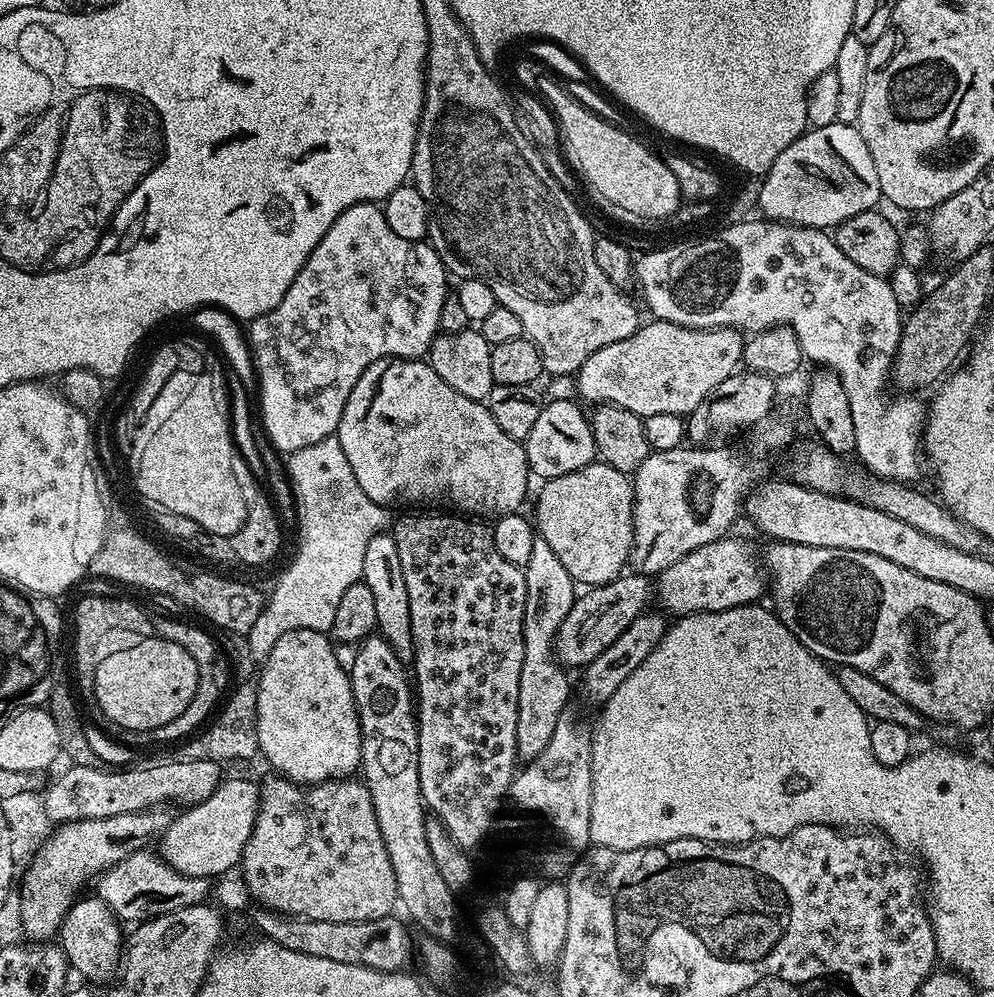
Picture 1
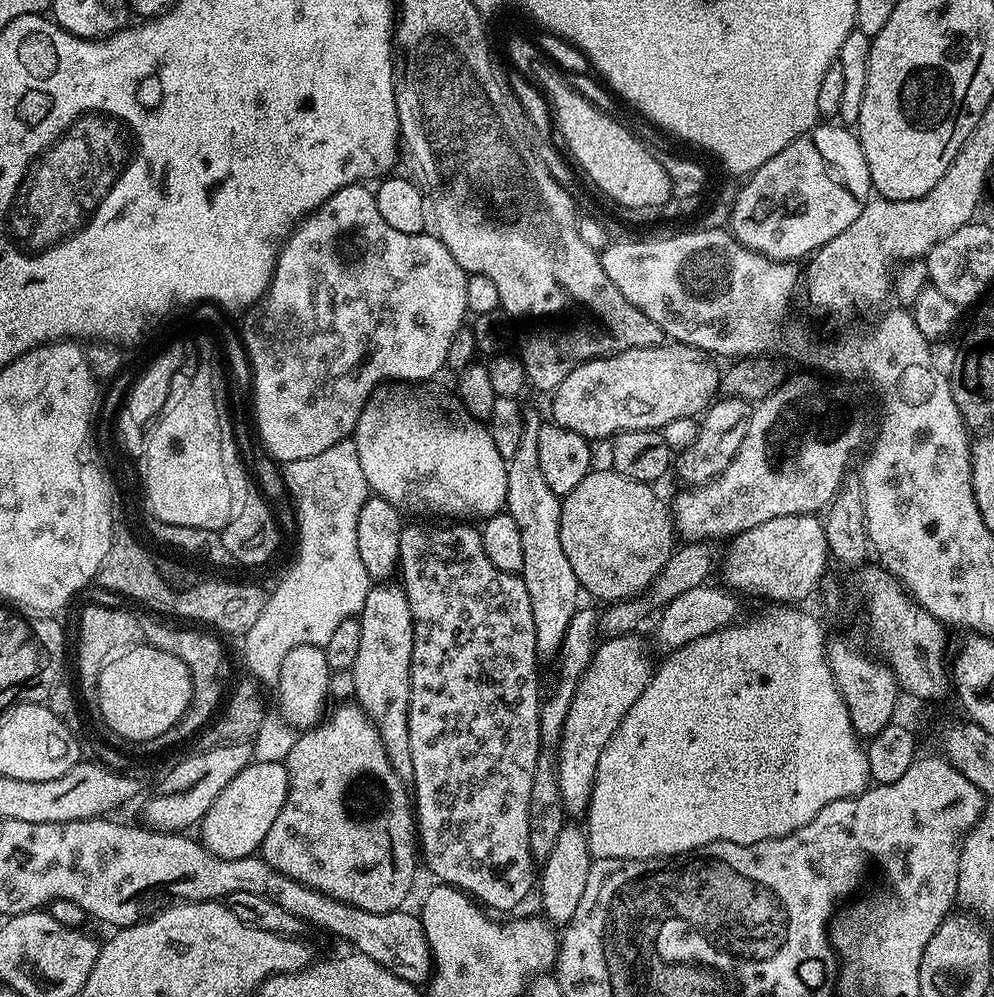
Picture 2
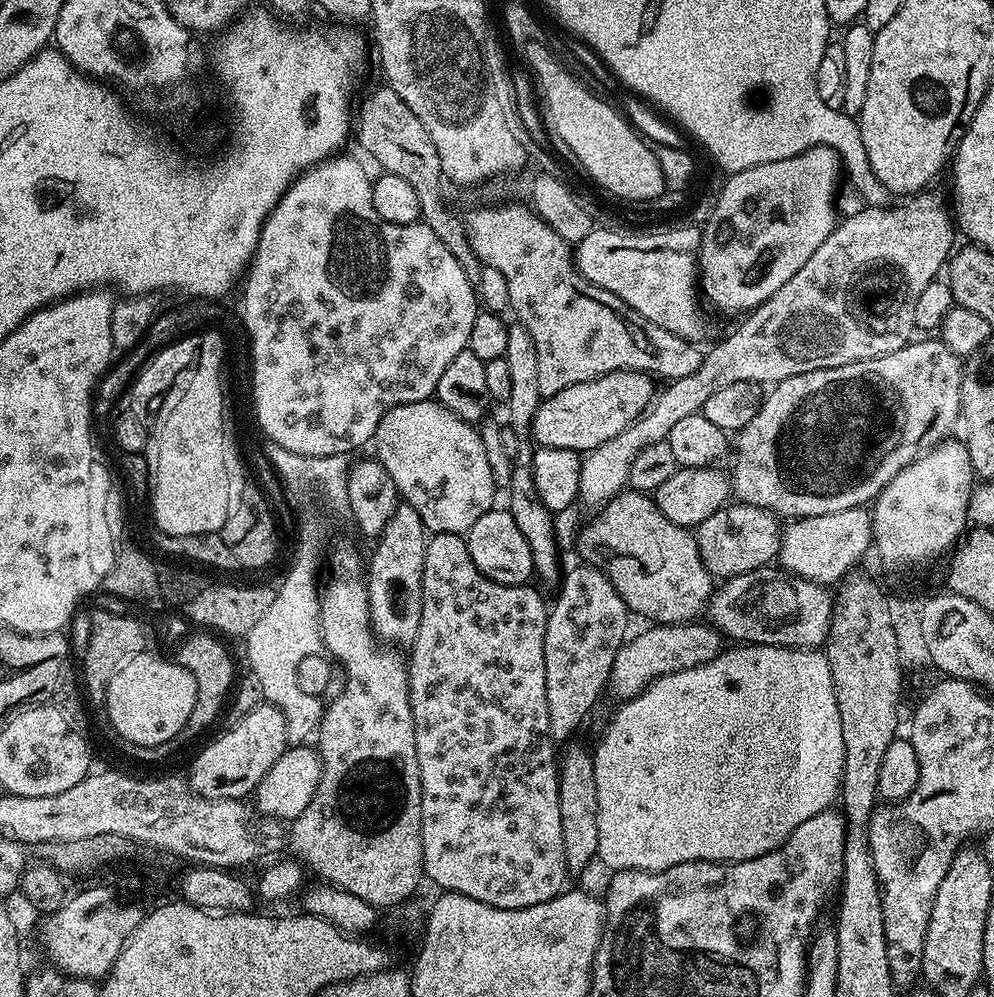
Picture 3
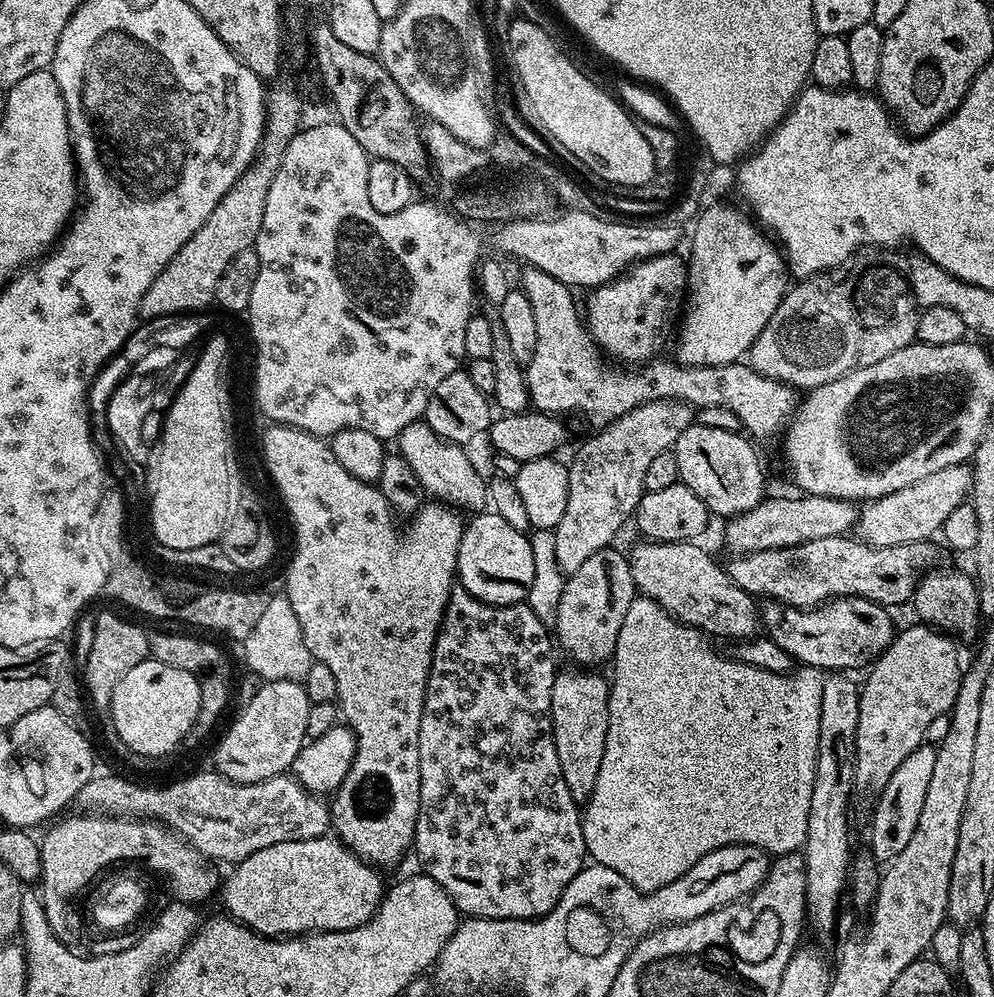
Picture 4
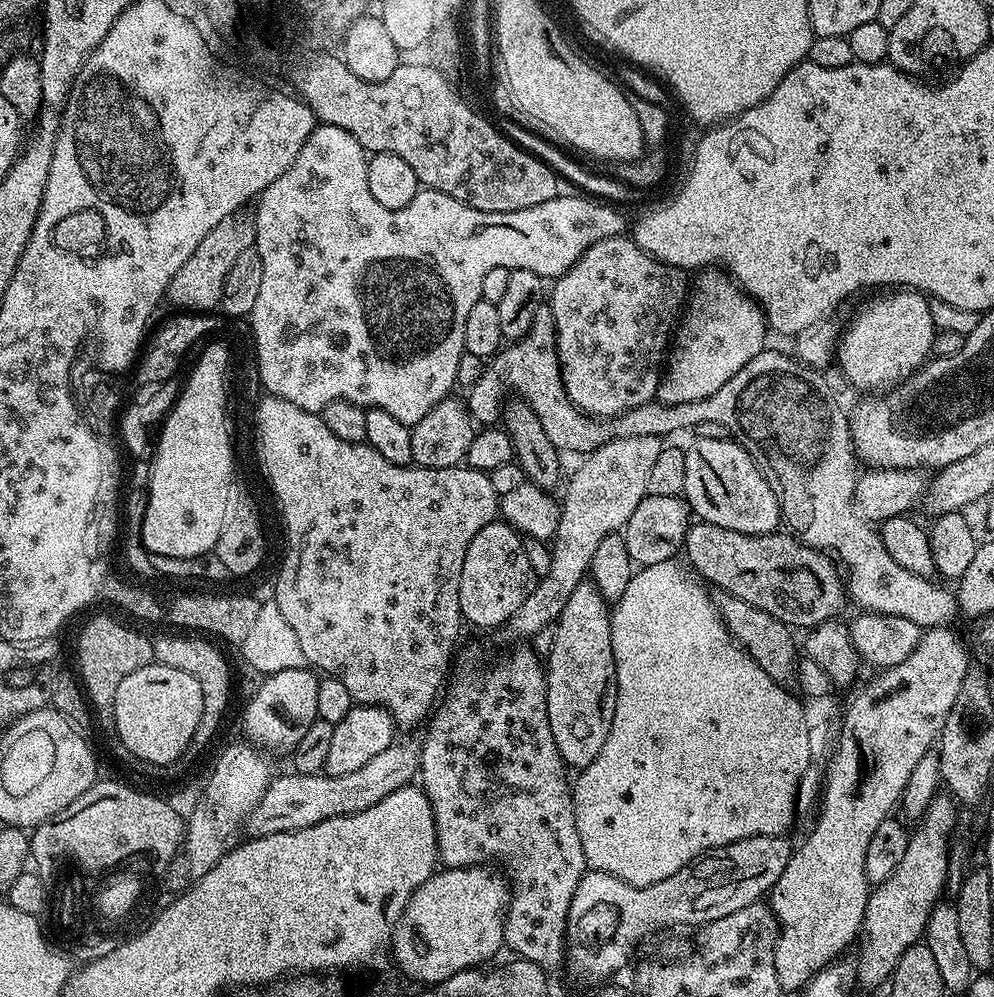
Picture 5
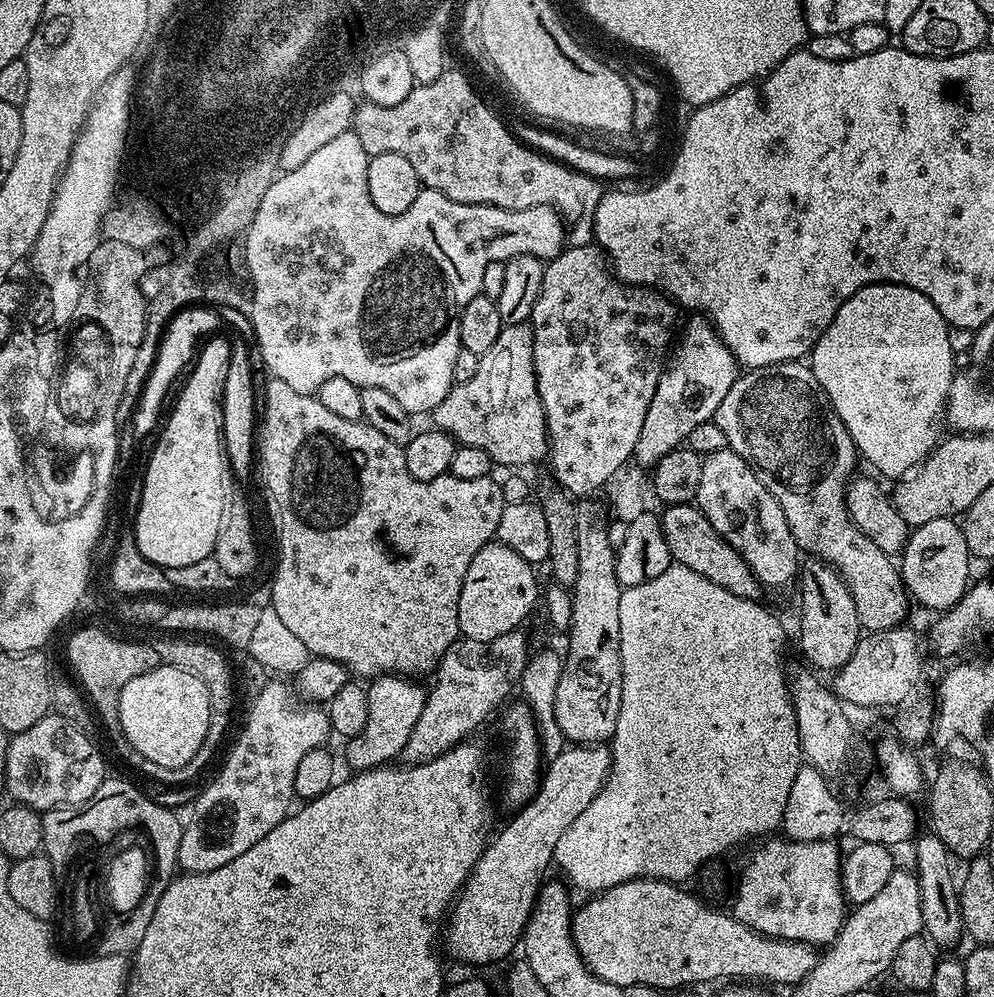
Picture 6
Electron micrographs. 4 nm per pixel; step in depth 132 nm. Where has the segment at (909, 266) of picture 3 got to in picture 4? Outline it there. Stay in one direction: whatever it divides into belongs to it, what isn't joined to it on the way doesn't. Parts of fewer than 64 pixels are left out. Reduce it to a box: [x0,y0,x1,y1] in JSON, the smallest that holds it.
[554,250,921,574]

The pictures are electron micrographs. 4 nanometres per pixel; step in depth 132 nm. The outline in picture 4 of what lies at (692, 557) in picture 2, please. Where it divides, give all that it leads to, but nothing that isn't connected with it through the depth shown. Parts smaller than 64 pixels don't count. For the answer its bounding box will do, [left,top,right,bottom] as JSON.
[724,495,860,554]

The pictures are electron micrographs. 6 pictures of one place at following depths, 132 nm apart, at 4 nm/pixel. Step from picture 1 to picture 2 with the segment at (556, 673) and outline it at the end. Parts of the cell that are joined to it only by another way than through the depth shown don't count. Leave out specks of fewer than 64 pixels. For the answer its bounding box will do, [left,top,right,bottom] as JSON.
[506,406,582,657]

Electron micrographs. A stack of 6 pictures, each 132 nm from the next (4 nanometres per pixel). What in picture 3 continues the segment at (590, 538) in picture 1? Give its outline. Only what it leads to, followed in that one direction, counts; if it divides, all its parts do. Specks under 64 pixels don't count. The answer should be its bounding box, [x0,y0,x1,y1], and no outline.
[578,490,714,624]

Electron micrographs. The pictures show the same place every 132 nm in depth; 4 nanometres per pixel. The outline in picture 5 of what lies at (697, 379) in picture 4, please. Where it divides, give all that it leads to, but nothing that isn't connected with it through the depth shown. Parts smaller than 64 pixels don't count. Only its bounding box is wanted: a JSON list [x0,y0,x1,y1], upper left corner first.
[466,306,958,630]

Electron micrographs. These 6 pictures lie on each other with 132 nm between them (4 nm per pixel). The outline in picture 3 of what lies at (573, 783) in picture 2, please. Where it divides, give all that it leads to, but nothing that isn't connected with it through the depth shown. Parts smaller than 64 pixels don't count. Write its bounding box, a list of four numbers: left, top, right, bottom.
[608,622,725,701]

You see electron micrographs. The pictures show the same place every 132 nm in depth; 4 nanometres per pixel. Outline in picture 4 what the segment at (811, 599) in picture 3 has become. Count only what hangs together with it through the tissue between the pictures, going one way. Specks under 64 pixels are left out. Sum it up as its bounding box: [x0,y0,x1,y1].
[758,596,894,670]

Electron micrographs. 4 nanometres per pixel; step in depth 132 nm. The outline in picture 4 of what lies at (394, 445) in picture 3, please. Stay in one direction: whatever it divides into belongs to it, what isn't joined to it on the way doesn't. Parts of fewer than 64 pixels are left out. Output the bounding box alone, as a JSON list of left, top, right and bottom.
[398,422,488,510]

